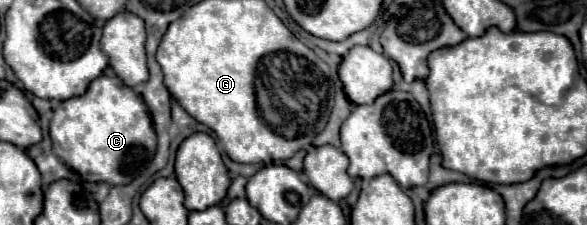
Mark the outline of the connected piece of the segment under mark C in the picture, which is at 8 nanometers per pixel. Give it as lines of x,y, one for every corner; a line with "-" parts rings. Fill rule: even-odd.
100,76
76,98
64,100
50,120
54,154
86,182
130,184
154,158
156,132
144,100
120,78

